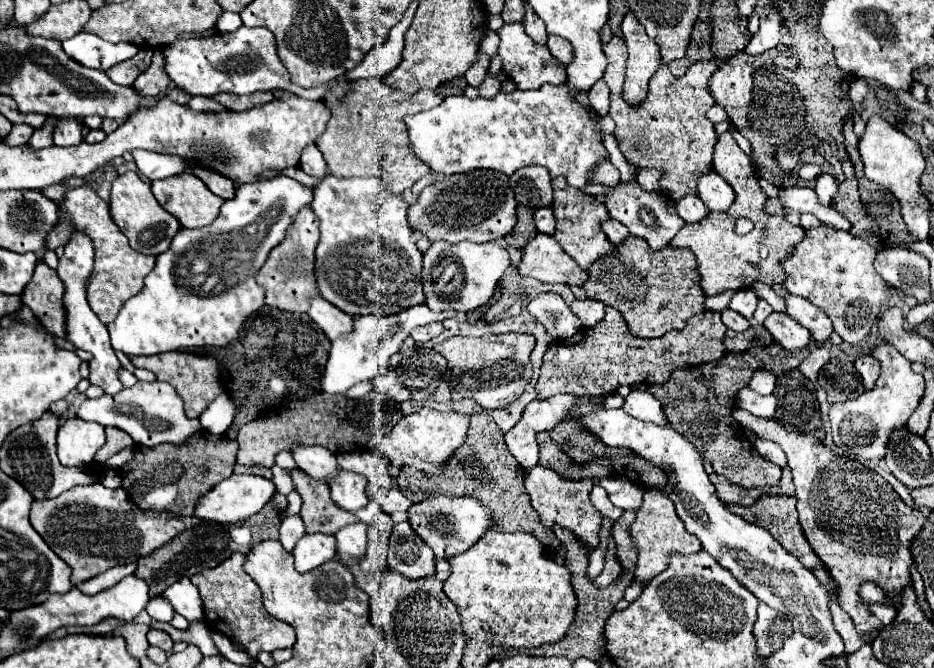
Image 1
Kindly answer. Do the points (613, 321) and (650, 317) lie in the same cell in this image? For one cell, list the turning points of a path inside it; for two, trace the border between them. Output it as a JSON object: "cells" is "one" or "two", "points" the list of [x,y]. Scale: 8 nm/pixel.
{"cells":"two","points":[[606,306],[617,309],[623,315],[629,331],[635,337],[645,339],[659,338],[669,331],[684,329],[690,318]]}

